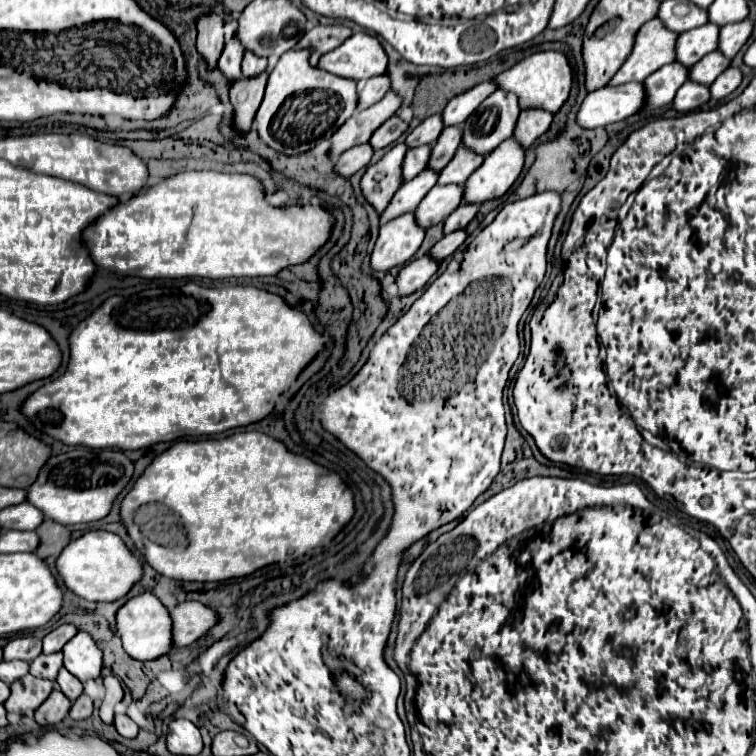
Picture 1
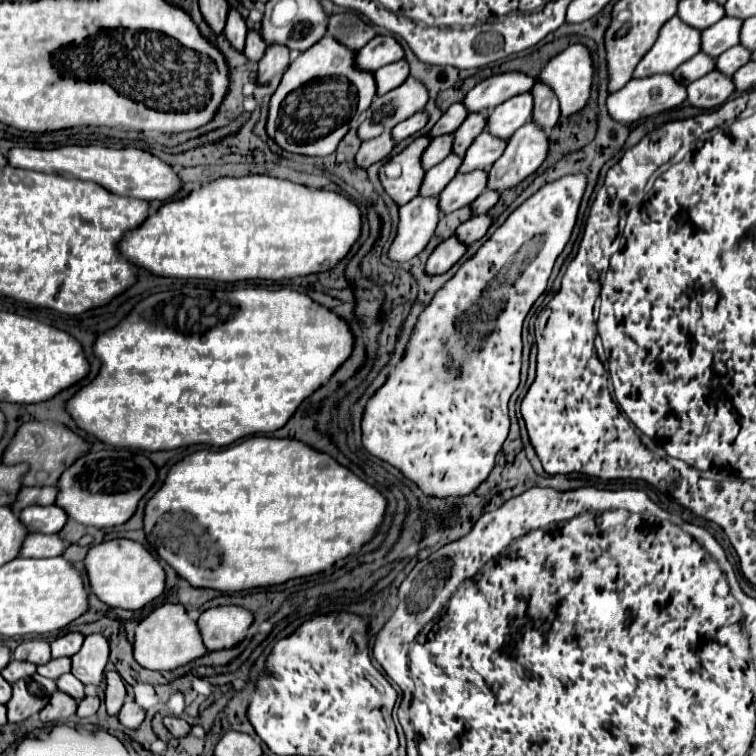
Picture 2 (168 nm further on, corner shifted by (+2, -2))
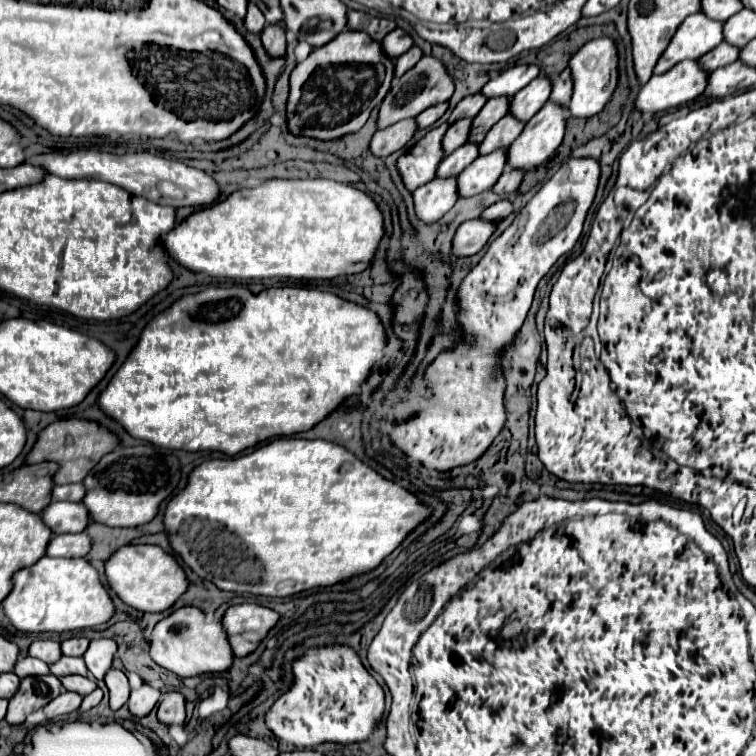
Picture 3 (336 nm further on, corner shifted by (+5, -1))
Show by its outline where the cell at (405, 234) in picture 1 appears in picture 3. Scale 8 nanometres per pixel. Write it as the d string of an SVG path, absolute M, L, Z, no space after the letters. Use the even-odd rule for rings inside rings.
M432 179L418 187L414 193L416 217L424 223L436 223L446 211L450 211L458 199L456 179Z

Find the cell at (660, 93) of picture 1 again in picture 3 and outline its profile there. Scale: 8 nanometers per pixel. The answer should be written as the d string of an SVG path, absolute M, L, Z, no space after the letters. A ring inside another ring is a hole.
M720 43L712 51L708 51L706 55L702 55L700 59L696 59L696 63L702 65L702 69L706 73L712 73L718 67L724 67L728 63L734 63L738 59L738 51L740 51L738 47L732 47L728 43Z

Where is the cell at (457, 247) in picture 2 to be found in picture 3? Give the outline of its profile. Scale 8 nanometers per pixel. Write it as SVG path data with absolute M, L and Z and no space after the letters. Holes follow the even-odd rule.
M482 219L464 221L454 233L452 255L470 257L470 255L478 253L488 243L494 229L496 229L496 223L490 223L490 221L482 221Z

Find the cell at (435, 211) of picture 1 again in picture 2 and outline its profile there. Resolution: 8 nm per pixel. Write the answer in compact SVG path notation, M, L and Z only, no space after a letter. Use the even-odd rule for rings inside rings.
M473 170L467 174L457 174L447 188L439 194L439 208L443 214L469 206L487 188L489 170Z

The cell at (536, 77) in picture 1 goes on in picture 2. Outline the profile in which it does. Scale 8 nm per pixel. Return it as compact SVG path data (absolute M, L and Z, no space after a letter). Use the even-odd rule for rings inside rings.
M573 44L543 68L537 80L547 82L561 102L561 116L571 116L585 108L593 86L593 60L585 44Z

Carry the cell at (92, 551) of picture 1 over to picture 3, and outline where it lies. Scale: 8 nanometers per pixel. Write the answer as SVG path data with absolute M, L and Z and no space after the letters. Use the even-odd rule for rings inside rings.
M126 545L114 551L114 555L104 563L104 575L110 589L130 607L138 611L160 613L166 611L188 587L184 569L176 559L164 553L156 545Z

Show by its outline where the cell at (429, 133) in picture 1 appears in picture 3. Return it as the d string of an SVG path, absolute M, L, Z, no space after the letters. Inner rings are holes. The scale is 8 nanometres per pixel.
M480 93L464 97L464 99L454 107L454 111L452 111L452 115L450 115L448 123L452 125L452 123L456 123L456 121L460 121L460 119L474 117L474 115L482 109L482 105L484 105L484 103L486 103L486 97L484 97L484 95L480 95Z

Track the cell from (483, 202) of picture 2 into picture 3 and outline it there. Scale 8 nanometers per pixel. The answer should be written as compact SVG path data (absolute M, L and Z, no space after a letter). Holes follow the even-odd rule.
M504 169L504 175L496 181L496 185L492 187L492 191L500 197L512 197L514 191L518 189L520 181L522 181L522 175L524 171L518 171L518 169Z

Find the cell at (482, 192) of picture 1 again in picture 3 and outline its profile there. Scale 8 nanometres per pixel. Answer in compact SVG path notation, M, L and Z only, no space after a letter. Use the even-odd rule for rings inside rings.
M546 103L508 147L508 167L528 171L542 165L562 143L566 113L554 103Z

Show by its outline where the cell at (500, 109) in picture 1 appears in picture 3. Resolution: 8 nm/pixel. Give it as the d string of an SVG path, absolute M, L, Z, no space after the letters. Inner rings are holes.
M540 75L510 99L510 115L522 121L532 119L540 111L540 107L548 101L548 95L550 95L550 81L544 75Z

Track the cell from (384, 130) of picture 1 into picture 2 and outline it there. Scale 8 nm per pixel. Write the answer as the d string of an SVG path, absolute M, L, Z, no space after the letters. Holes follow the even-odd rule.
M427 112L413 114L409 120L397 124L397 126L393 128L393 138L395 138L397 142L401 142L401 140L405 140L405 138L417 134L417 132L427 124L427 122L429 122L429 114L427 114Z

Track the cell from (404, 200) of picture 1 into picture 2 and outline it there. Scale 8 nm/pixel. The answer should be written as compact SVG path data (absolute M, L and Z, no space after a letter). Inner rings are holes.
M449 154L441 164L433 166L431 170L427 170L419 194L421 194L421 196L441 194L441 190L443 190L443 188L453 180L453 176L457 174L461 162L463 162L461 156L457 156L457 154Z

